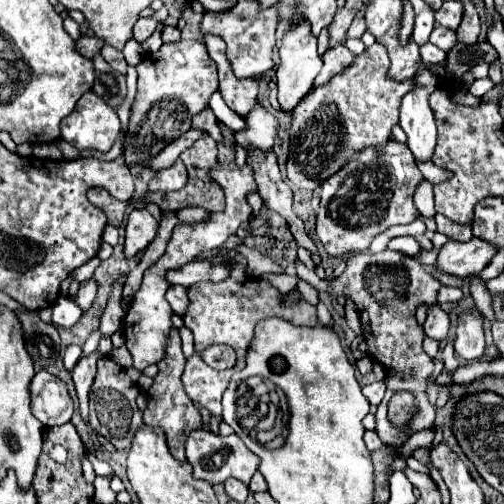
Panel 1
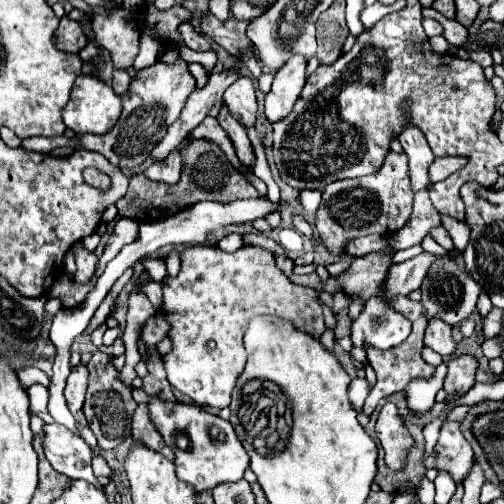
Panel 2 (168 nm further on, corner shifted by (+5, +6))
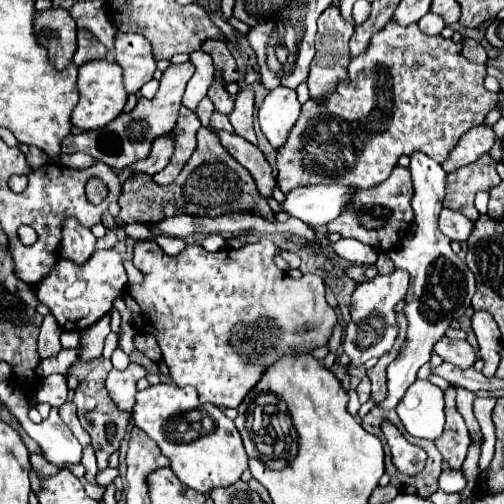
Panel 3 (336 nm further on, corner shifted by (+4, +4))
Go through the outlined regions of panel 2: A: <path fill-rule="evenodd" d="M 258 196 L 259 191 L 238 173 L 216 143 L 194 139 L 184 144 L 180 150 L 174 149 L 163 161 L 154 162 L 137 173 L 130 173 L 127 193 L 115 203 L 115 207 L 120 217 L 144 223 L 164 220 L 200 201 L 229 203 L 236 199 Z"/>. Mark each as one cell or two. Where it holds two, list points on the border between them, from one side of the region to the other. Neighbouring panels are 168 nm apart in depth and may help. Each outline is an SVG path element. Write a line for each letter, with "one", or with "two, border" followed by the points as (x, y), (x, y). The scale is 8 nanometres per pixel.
A: two, border (180, 150), (182, 165), (178, 180), (174, 184), (148, 180), (142, 170)

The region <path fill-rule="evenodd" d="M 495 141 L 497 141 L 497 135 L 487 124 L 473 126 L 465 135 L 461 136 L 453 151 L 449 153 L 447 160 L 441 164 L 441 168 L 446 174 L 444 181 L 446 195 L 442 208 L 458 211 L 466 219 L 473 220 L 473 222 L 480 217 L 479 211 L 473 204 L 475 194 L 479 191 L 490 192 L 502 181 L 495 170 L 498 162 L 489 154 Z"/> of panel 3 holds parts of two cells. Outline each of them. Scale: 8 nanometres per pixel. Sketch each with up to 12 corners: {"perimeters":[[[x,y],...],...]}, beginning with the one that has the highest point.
{"perimeters":[[[490,125],[473,126],[447,160],[445,174],[488,153],[497,135]],[[488,152],[446,174],[442,208],[475,222],[479,191],[502,181]]]}

